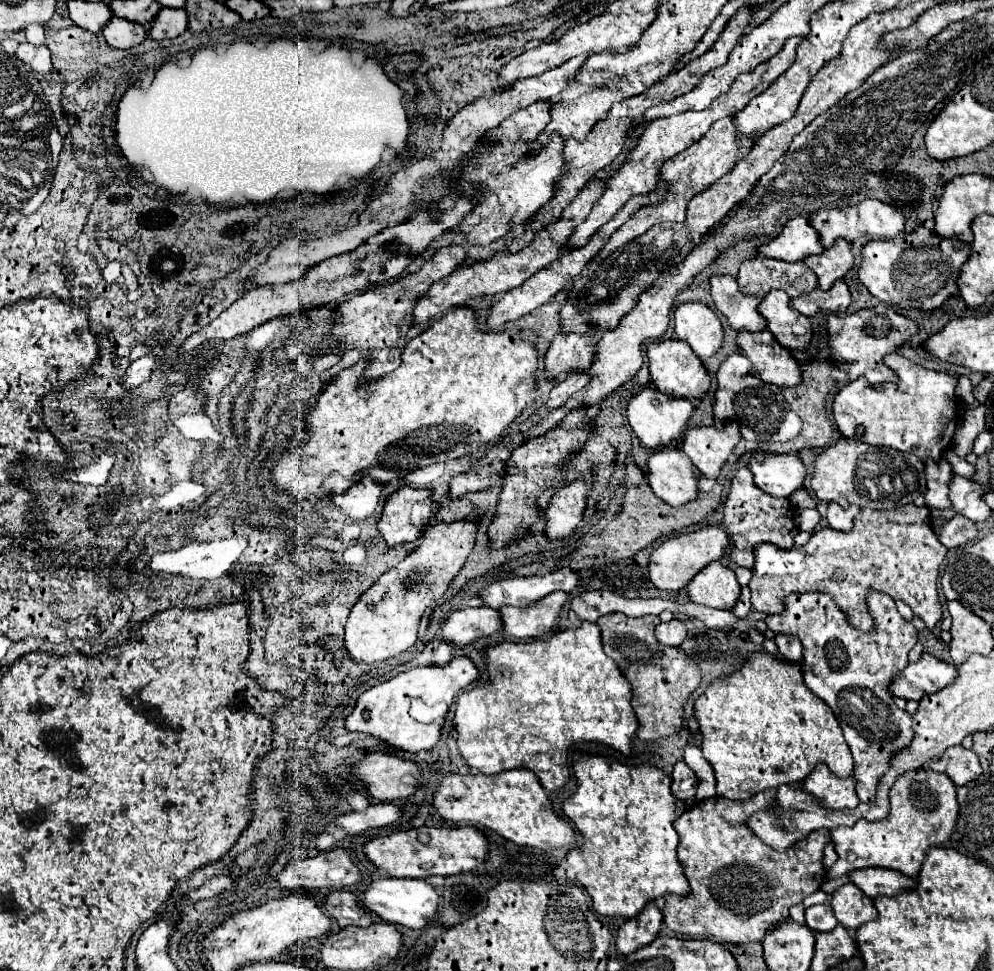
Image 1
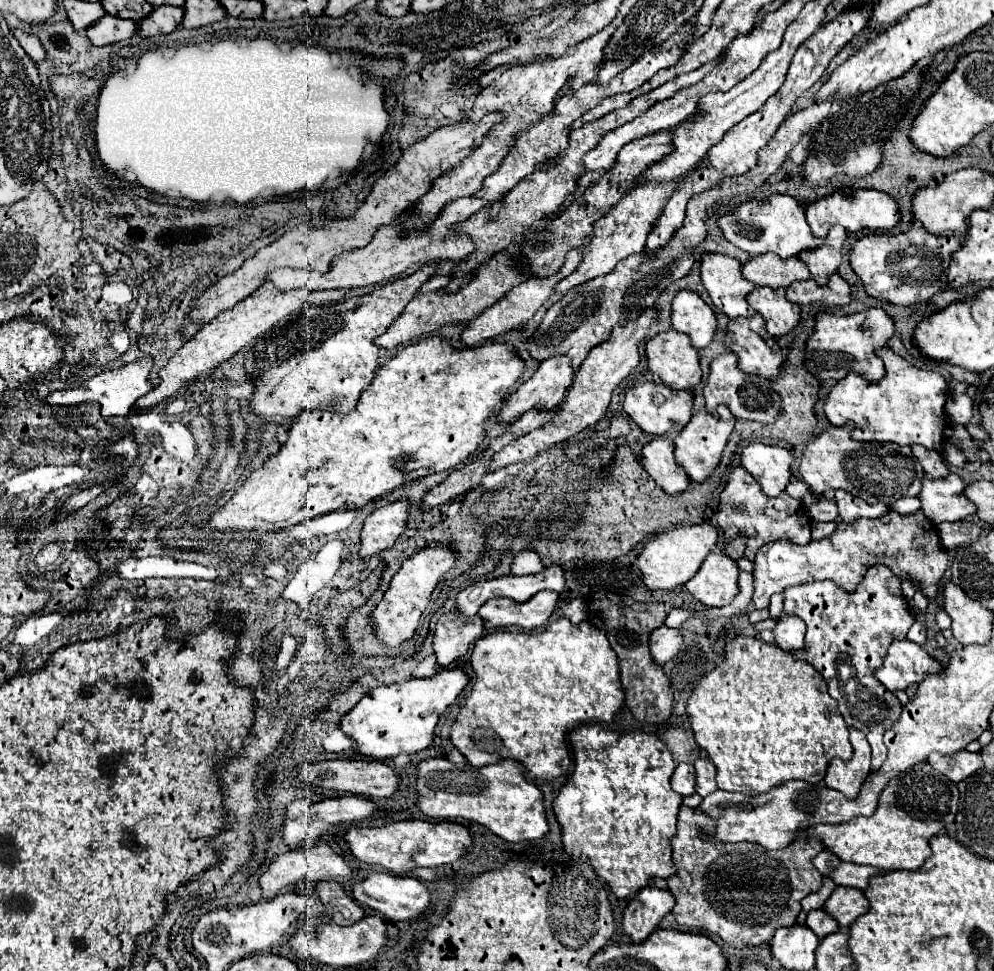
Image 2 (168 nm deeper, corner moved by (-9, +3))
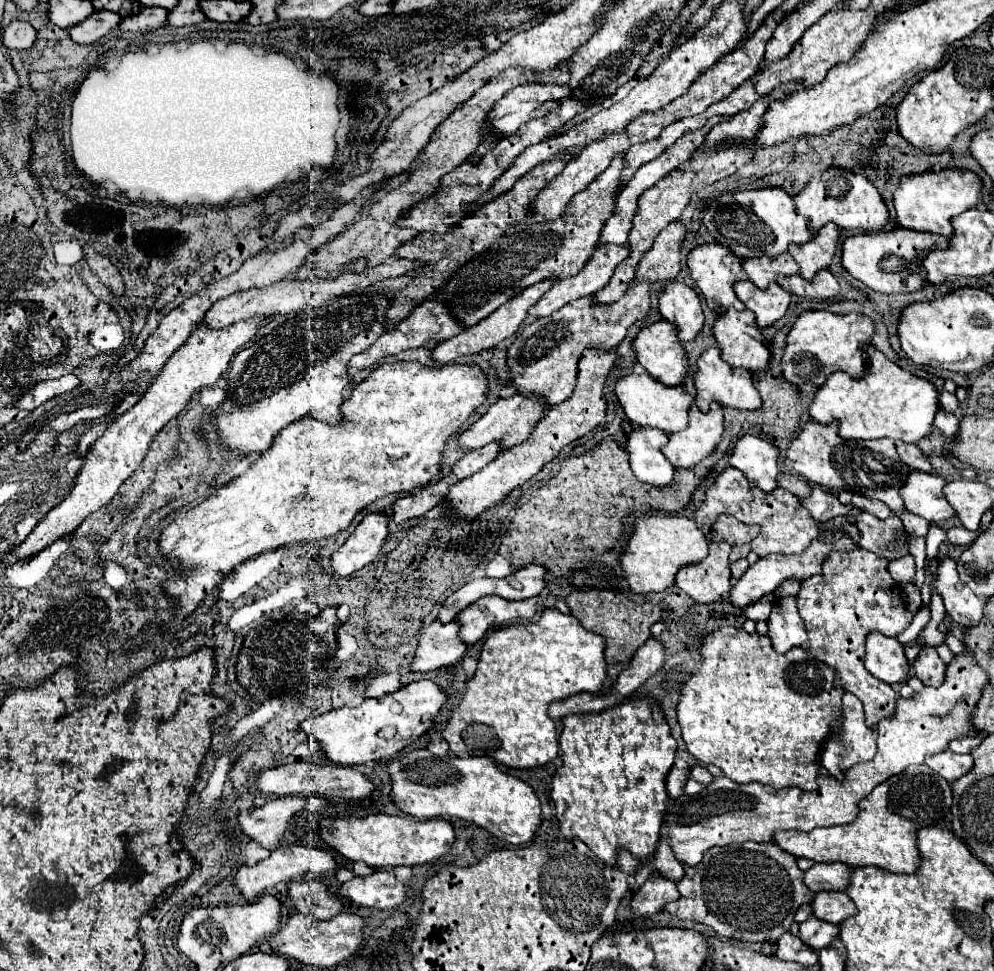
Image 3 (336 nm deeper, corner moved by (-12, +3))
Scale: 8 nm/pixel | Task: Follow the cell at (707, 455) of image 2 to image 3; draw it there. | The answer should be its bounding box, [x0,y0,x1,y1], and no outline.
[663,404,725,468]

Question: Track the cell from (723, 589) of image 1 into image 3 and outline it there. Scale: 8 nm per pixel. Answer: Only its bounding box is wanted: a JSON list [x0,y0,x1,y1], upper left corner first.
[675,542,731,604]

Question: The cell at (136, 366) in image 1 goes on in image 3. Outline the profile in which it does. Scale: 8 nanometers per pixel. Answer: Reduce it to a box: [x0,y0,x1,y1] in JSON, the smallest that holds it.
[17,374,81,410]

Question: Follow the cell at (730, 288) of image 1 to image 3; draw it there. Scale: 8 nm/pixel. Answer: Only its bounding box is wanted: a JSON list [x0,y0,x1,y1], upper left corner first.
[687,244,747,314]

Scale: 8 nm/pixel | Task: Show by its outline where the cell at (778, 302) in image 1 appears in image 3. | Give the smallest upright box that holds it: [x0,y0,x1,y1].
[735,280,791,328]

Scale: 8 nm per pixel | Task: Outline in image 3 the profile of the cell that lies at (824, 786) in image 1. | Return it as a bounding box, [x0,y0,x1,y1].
[821,694,877,782]

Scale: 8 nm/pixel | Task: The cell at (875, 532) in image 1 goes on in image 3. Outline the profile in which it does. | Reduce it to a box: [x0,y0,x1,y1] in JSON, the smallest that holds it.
[731,532,859,608]

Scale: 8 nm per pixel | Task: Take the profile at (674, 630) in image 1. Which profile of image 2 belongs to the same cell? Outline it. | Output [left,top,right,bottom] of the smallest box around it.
[650,626,682,664]

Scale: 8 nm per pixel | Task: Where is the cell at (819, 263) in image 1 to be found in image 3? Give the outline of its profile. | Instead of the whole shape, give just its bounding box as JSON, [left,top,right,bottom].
[789,224,839,280]

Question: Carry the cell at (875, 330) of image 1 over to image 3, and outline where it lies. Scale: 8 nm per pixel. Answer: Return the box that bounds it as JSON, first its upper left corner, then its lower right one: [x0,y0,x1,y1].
[781,310,875,386]

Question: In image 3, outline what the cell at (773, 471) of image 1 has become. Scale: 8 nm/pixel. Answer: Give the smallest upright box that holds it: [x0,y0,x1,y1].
[731,436,779,492]

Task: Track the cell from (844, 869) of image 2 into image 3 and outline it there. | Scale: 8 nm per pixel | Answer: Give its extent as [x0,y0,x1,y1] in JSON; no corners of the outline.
[805,864,853,892]

